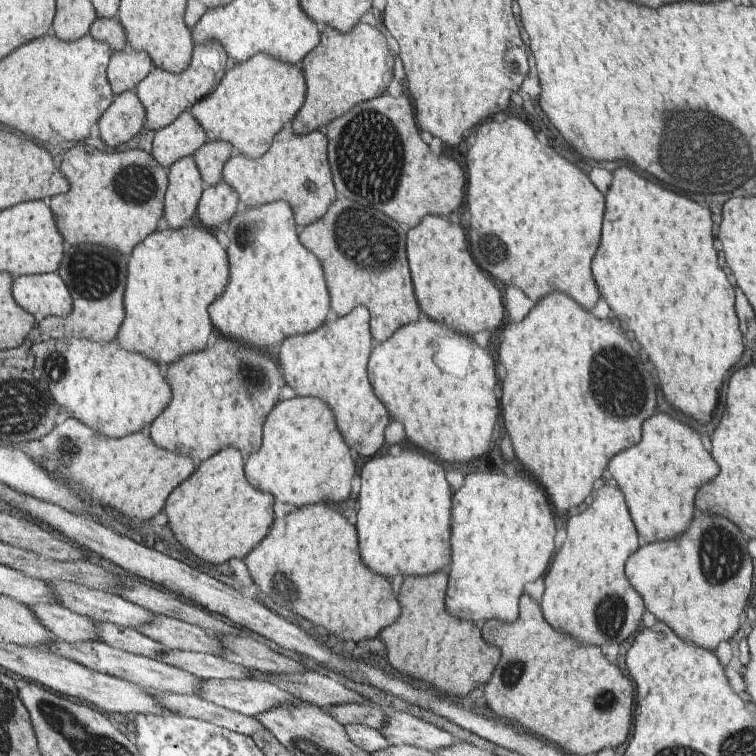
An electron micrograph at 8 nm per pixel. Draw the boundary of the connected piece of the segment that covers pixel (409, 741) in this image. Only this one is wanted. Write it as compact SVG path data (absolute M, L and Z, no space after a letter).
M395 711L391 716L384 715L379 731L389 740L390 745L412 745L428 749L433 753L456 741L456 738L446 730L401 711Z

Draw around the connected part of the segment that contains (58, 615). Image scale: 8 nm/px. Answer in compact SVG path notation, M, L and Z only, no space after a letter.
M58 603L35 604L30 610L37 619L55 636L66 642L100 641L91 618L68 610Z

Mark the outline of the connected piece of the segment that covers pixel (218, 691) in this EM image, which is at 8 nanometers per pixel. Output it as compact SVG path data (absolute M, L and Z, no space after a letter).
M250 678L246 679L202 679L199 697L218 706L238 711L249 717L272 707L298 701L289 692L275 684Z

